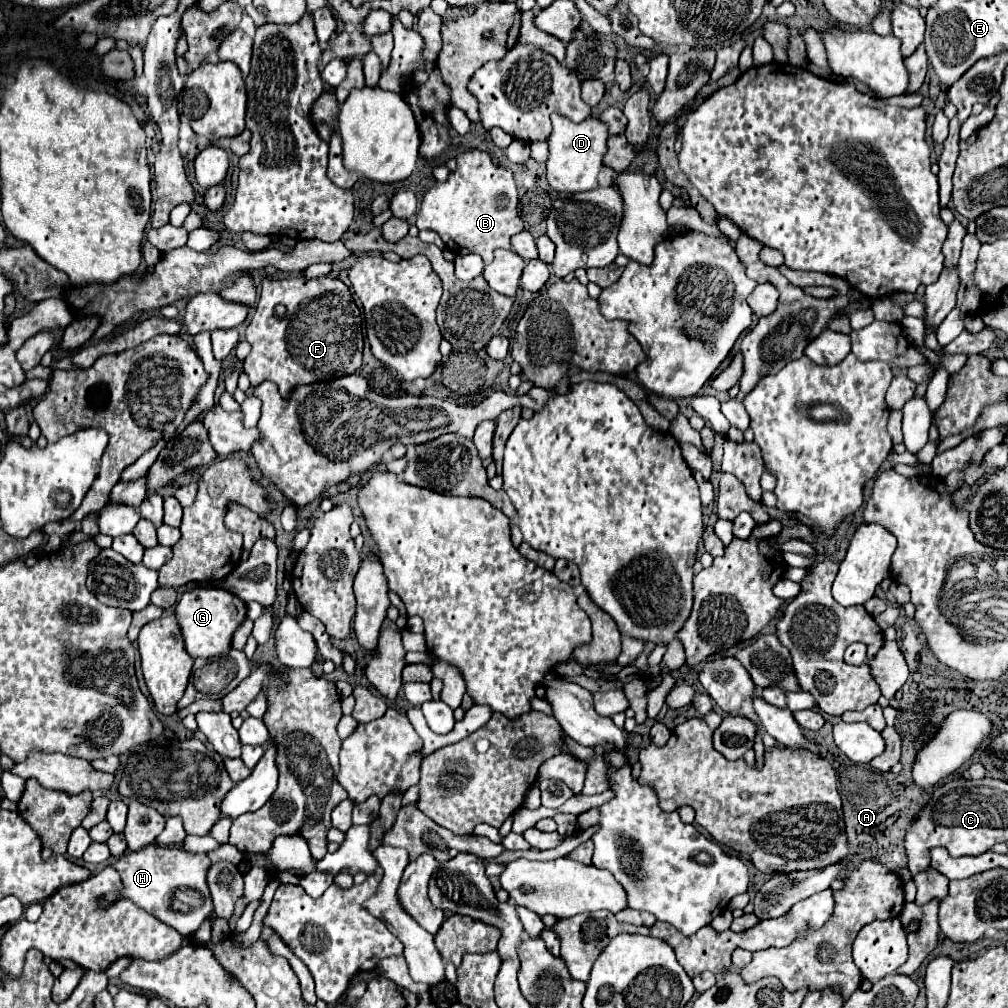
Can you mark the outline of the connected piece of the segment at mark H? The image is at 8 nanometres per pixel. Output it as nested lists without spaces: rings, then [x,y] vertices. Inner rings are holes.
[[[149,845],[141,851],[125,853],[113,863],[117,873],[121,873],[121,887],[109,895],[101,895],[99,905],[105,909],[117,899],[129,899],[129,901],[137,903],[137,907],[149,911],[161,923],[169,923],[169,927],[173,927],[175,931],[181,931],[181,935],[187,937],[187,935],[195,933],[199,929],[201,921],[205,921],[207,915],[213,911],[211,895],[207,889],[209,865],[211,865],[211,861],[205,853],[189,853],[183,847],[159,847],[159,845],[151,847]],[[181,887],[189,887],[189,889],[199,891],[203,895],[203,905],[197,909],[189,909],[187,913],[175,911],[171,905],[171,899],[173,899],[175,891]]]

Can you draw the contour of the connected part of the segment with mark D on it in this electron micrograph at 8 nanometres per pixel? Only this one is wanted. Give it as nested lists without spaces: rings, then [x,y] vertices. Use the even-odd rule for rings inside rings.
[[[553,113],[553,131],[549,135],[549,157],[547,157],[547,181],[559,193],[577,193],[597,189],[597,175],[603,167],[603,155],[607,151],[607,127],[601,119],[593,117],[581,123]]]

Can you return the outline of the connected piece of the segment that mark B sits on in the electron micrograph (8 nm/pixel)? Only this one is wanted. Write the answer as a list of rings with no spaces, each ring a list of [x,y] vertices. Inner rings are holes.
[[[471,149],[457,157],[457,169],[449,173],[445,183],[435,183],[427,189],[415,215],[417,229],[437,231],[453,255],[481,255],[489,265],[495,249],[509,249],[509,239],[523,229],[517,211],[517,185],[507,167],[495,165],[485,151]]]

